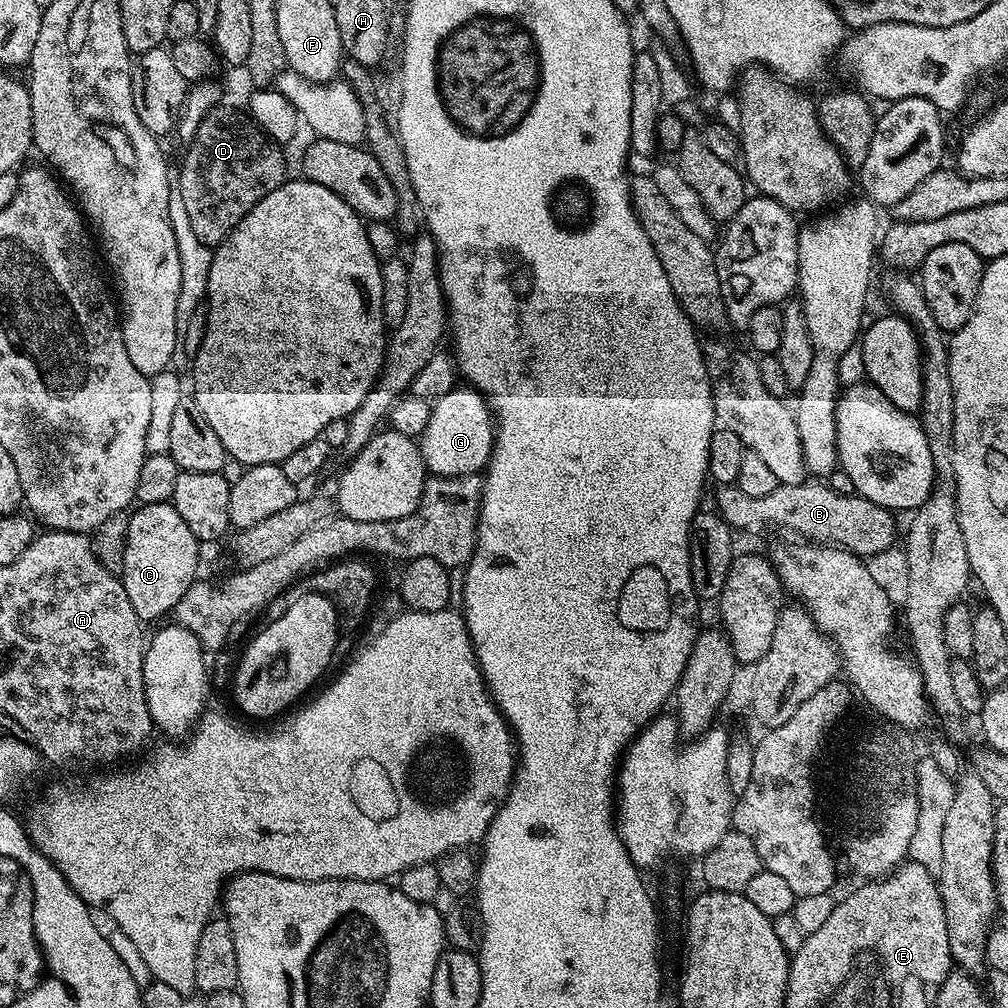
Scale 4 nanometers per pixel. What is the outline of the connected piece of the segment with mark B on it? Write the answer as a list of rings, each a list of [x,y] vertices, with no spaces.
[[[812,483],[816,484],[779,484],[763,498],[750,498],[750,494],[742,494],[742,490],[735,486],[720,486],[715,489],[714,508],[737,533],[781,528],[784,532],[793,532],[796,535],[793,537],[801,541],[847,548],[861,558],[872,557],[893,547],[897,517],[889,509],[855,494],[839,496],[834,489],[824,485],[827,483]]]

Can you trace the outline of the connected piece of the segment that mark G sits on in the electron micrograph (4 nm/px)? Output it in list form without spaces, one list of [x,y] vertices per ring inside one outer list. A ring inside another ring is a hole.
[[[457,386],[446,394],[435,397],[430,422],[426,424],[426,430],[422,430],[418,438],[425,469],[433,476],[474,476],[483,473],[492,456],[495,441],[496,421],[492,409],[489,408],[486,397],[471,386]]]

